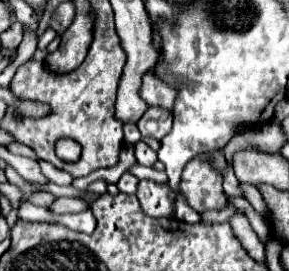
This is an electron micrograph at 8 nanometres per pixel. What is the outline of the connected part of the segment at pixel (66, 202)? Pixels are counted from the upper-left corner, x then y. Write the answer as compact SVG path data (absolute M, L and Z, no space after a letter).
M60 197L60 199L54 199L54 203L48 209L52 213L56 213L56 215L62 215L62 213L78 213L78 211L86 209L86 203L82 203L80 199L74 199L74 197Z

